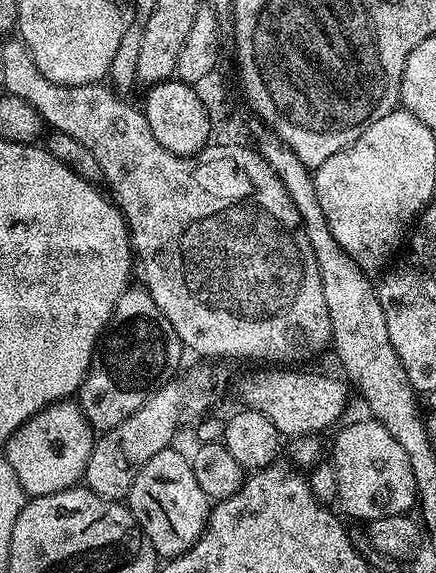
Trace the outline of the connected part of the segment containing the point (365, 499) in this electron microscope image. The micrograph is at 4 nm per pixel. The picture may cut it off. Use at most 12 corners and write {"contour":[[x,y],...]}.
{"contour":[[376,420],[334,433],[342,515],[410,513],[409,454]]}

